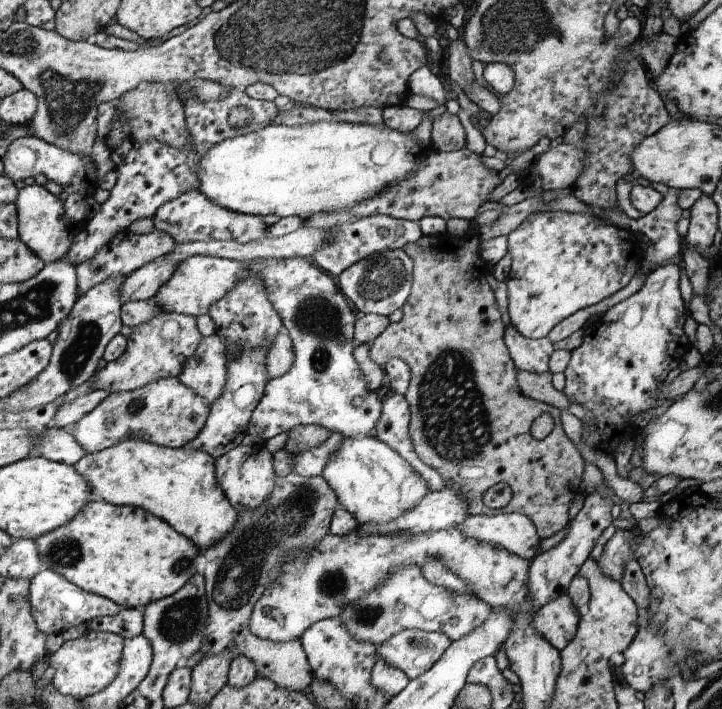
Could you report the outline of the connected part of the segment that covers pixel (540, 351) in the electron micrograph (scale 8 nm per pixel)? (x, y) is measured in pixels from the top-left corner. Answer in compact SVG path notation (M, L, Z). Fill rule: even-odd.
M511 325L506 332L505 344L518 371L530 373L546 373L554 350L551 341L542 339L526 339Z

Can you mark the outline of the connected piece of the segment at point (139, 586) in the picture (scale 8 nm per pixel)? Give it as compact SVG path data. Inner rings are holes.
M95 499L89 504L86 504L86 507L69 524L39 537L36 540L36 544L38 551L41 554L42 563L46 564L48 569L60 573L66 580L72 581L73 584L76 584L79 588L108 598L120 607L128 609L145 608L148 604L154 603L156 600L167 598L168 596L174 595L177 591L180 591L180 588L185 587L185 585L198 574L196 566L194 566L194 560L196 560L199 555L203 554L202 550L198 549L197 545L194 544L192 540L189 540L188 537L178 533L172 525L168 524L168 522L161 520L160 517L153 516L152 513L148 513L145 509L127 505L111 504Z

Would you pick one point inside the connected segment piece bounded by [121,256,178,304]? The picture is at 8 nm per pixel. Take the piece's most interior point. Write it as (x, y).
(142, 284)

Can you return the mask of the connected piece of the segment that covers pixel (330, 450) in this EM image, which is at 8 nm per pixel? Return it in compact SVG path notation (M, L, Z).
M330 431L329 438L321 446L300 453L290 453L293 456L293 471L304 477L321 476L325 465L331 461L344 440L341 433Z

